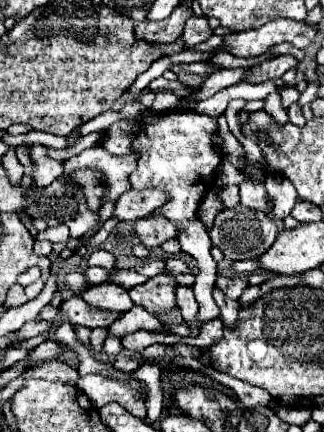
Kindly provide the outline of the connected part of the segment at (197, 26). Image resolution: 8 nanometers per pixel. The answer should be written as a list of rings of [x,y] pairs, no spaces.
[[[191,16],[185,24],[185,32],[183,32],[183,48],[195,48],[197,44],[205,42],[211,36],[211,28],[207,26],[207,18],[205,16]]]

